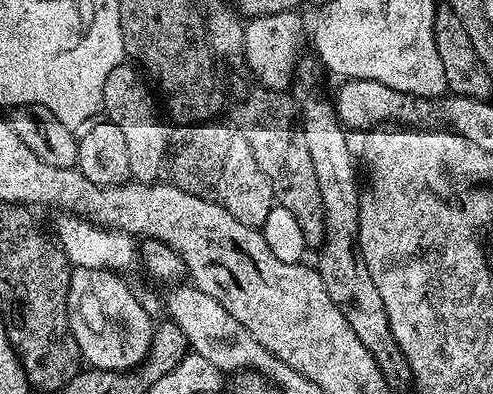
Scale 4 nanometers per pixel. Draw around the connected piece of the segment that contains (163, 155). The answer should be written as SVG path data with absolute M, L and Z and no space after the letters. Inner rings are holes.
M123 63L112 67L108 79L104 79L101 112L104 114L105 120L120 127L124 140L128 142L128 167L131 178L138 183L157 182L159 180L158 172L161 169L163 172L168 161L166 129L162 126L163 118L156 108L156 97L151 86L147 84L143 74L133 64Z

